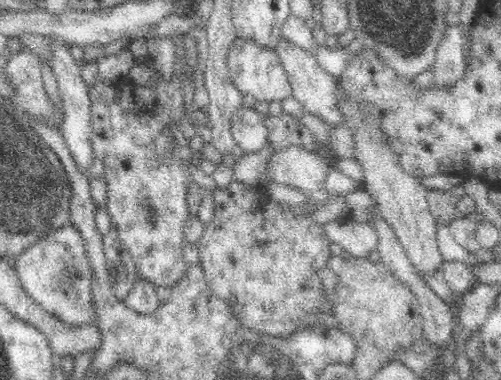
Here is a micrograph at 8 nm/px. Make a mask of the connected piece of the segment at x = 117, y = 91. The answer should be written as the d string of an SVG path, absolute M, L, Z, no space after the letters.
M176 72L171 79L159 74L155 86L139 86L128 77L116 80L113 85L103 85L97 77L95 85L88 87L92 102L94 158L104 162L104 177L109 192L105 200L112 224L117 227L125 250L131 255L136 271L143 280L152 282L156 287L172 287L185 273L187 262L183 259L181 242L184 238L183 226L189 218L187 207L187 184L190 176L187 161L180 161L168 156L169 144L173 142L171 130L178 127L182 118L181 103L183 93L181 80Z

